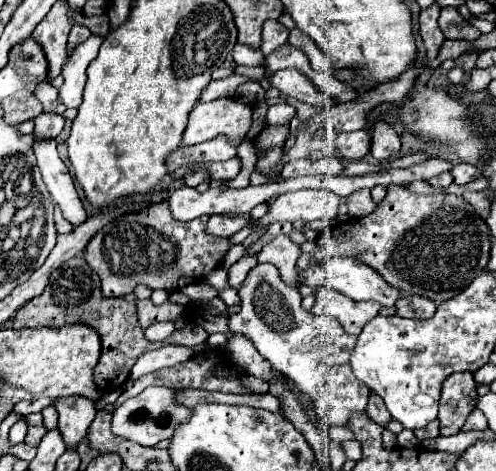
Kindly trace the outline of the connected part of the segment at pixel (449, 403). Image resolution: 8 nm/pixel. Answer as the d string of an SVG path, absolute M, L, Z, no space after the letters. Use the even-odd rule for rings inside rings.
M468 371L452 373L444 381L442 399L440 399L440 415L438 415L440 435L450 437L462 429L466 417L470 415L470 409L476 407L474 393L476 393L474 375Z

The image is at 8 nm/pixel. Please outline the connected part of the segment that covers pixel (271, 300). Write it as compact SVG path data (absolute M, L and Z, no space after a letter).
M258 263L248 273L238 293L242 297L242 311L228 317L228 329L252 339L262 357L310 397L324 425L346 427L354 413L366 413L370 389L366 389L350 369L350 353L356 345L356 335L348 335L334 317L314 317L300 307L302 297L298 287L286 285L278 269L270 263Z

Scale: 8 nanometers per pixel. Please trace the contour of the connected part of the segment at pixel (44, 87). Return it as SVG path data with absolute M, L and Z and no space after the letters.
M44 81L44 83L40 83L40 85L36 87L36 97L38 97L38 101L42 103L42 107L44 107L46 113L62 115L62 113L66 111L66 107L58 101L58 89L52 87L48 81Z

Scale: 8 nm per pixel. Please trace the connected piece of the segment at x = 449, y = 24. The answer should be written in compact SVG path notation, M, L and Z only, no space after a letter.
M446 7L440 11L438 25L446 39L462 39L462 41L476 41L480 37L480 31L466 23L466 19L458 13L454 7Z

